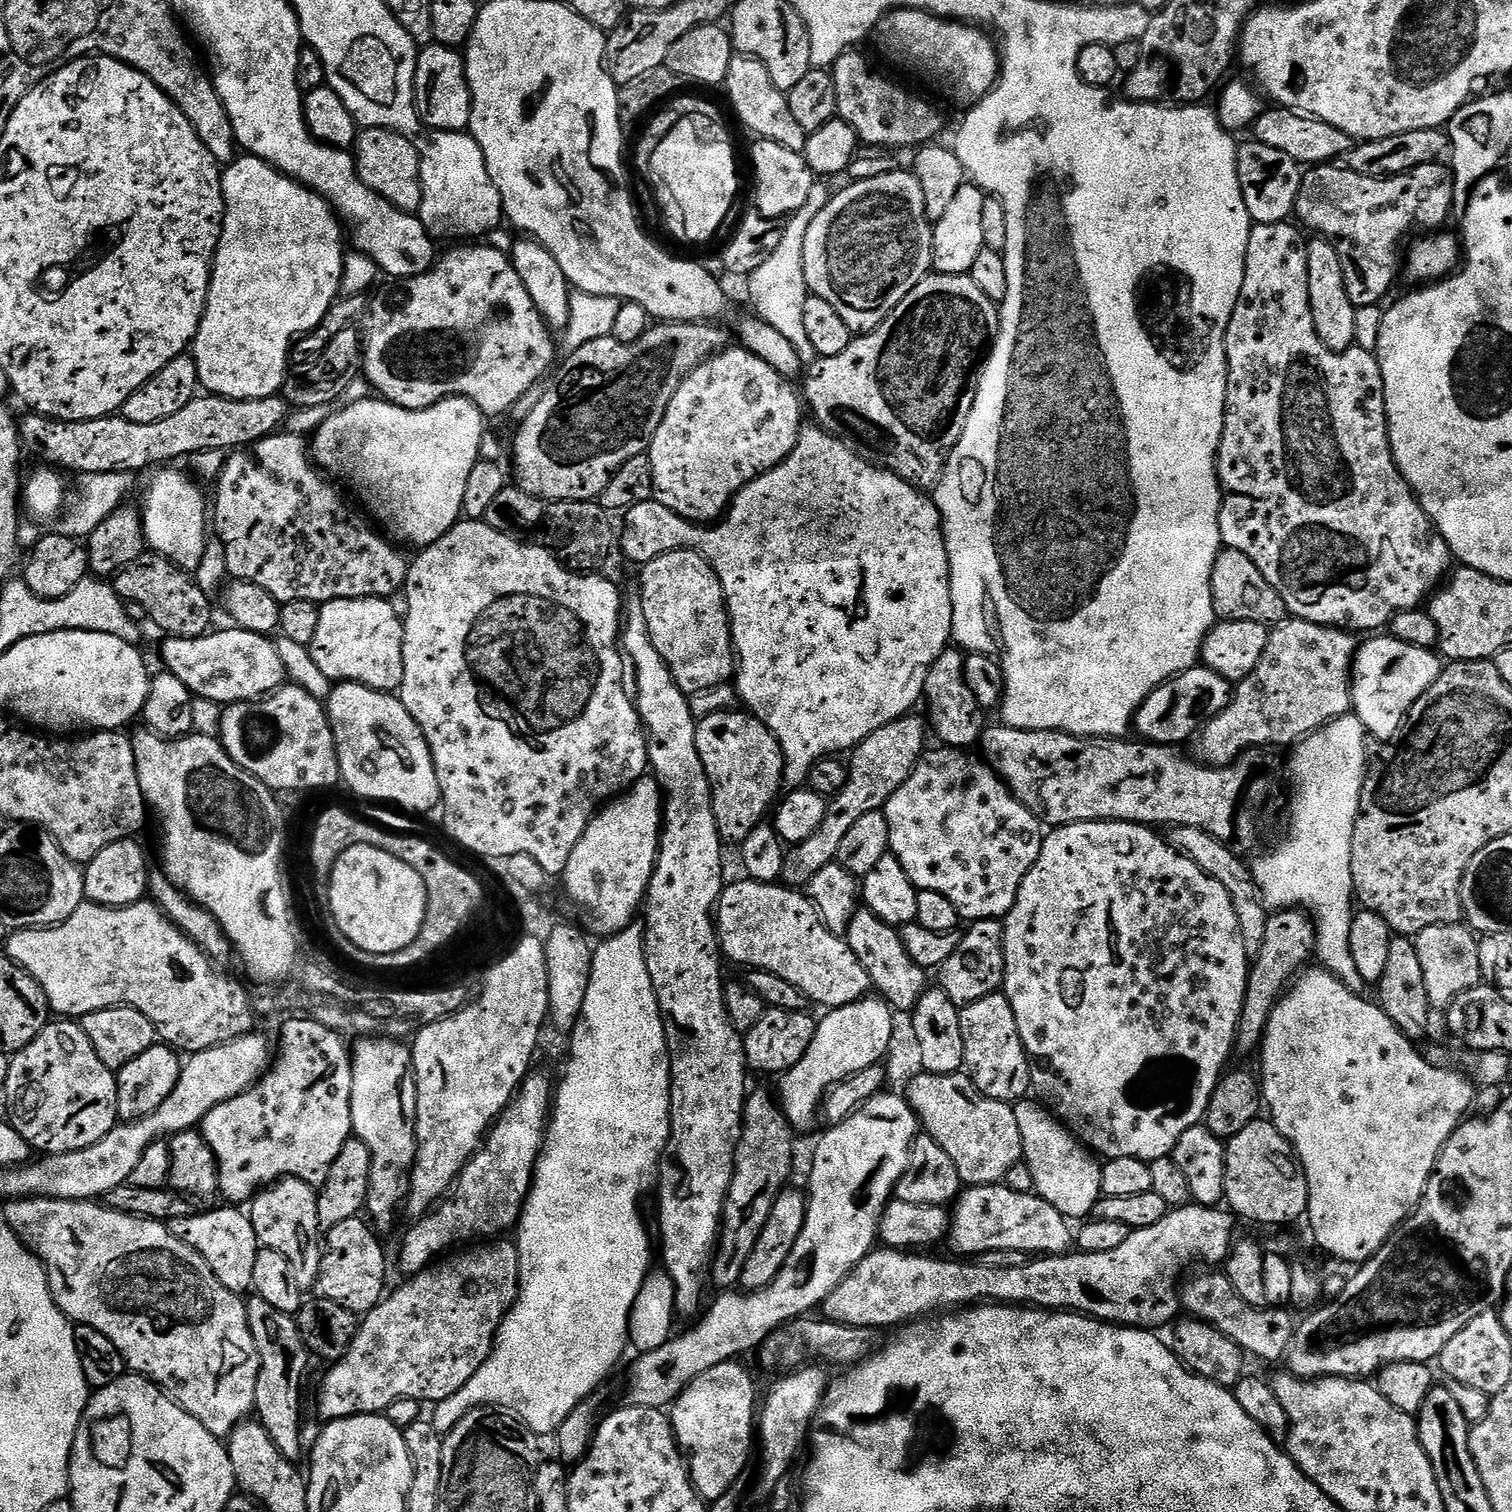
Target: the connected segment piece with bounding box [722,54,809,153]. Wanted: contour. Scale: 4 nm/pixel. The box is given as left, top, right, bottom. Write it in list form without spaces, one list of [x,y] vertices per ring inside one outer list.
[[[733,55],[730,70],[726,70],[726,78],[722,85],[728,91],[728,100],[736,111],[736,116],[753,132],[753,137],[778,142],[778,146],[786,146],[786,150],[803,153],[809,133],[798,126],[794,114],[790,114],[788,97],[774,82],[770,82],[770,70],[762,66],[762,62],[753,56]]]

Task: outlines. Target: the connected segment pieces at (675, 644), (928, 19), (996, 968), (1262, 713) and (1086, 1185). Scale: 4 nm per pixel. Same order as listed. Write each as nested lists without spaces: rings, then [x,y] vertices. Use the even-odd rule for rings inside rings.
[[[673,548],[651,557],[640,572],[638,599],[642,614],[646,614],[646,626],[654,642],[654,650],[662,654],[674,682],[686,694],[698,690],[710,690],[733,679],[736,666],[736,649],[732,646],[732,628],[728,625],[728,605],[724,603],[724,591],[718,574],[706,557],[691,548]]]
[[[897,8],[876,25],[874,40],[876,36],[881,50],[894,63],[905,64],[910,71],[933,80],[954,103],[975,106],[995,88],[1002,72],[1002,57],[987,34],[971,23],[933,16],[921,8]]]
[[[974,920],[967,925],[968,933],[965,931],[958,942],[958,950],[946,958],[946,962],[938,969],[938,987],[947,994],[950,1002],[957,1006],[973,1004],[978,998],[986,998],[990,994],[1001,991],[1004,986],[1004,971],[1006,970],[1006,958],[1004,957],[1004,926],[1000,920]]]
[[[1295,618],[1275,625],[1268,633],[1258,666],[1235,685],[1232,701],[1192,737],[1191,759],[1209,768],[1221,768],[1234,762],[1247,748],[1263,749],[1264,744],[1273,744],[1287,749],[1317,728],[1349,715],[1352,661],[1357,647],[1357,637],[1342,628],[1325,628]]]
[[[1023,1099],[1015,1105],[1015,1109],[1018,1130],[1022,1130],[1023,1161],[1033,1175],[1035,1195],[1054,1206],[1065,1218],[1087,1217],[1102,1195],[1101,1165],[1097,1157],[1047,1107],[1041,1106],[1035,1099]]]

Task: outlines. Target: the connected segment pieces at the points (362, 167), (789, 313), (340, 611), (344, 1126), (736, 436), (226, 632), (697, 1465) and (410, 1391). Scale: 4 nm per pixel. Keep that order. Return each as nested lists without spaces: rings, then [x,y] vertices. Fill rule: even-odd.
[[[385,128],[363,129],[356,138],[354,159],[358,178],[362,178],[362,182],[374,190],[374,194],[386,198],[386,202],[398,206],[404,212],[419,213],[422,202],[420,155],[409,137]]]
[[[813,186],[805,204],[802,205],[802,210],[787,217],[782,230],[782,242],[778,242],[774,254],[770,254],[770,258],[766,258],[766,262],[762,262],[762,266],[758,266],[758,270],[754,270],[746,280],[748,296],[756,307],[755,315],[774,326],[774,330],[778,330],[778,334],[782,334],[782,338],[786,338],[790,346],[798,350],[798,358],[804,366],[817,359],[817,355],[810,337],[806,334],[806,326],[803,325],[802,319],[802,310],[806,307],[806,298],[810,295],[802,266],[802,249],[806,247],[806,230],[810,230],[810,222],[818,218],[822,206],[826,206],[829,199],[830,192],[820,186]]]
[[[371,596],[357,600],[331,600],[320,605],[318,630],[314,630],[314,642],[310,651],[318,670],[333,682],[361,684],[379,692],[395,693],[402,682],[402,642],[404,622],[394,614],[387,599]]]
[[[288,1018],[285,1020],[288,1021],[280,1028],[280,1049],[277,1052],[275,1049],[274,1059],[271,1061],[268,1071],[252,1087],[245,1089],[244,1092],[234,1098],[222,1102],[218,1106],[214,1106],[214,1110],[210,1110],[210,1114],[206,1114],[206,1118],[201,1120],[198,1125],[199,1131],[203,1132],[206,1142],[216,1155],[218,1182],[220,1183],[219,1195],[221,1197],[225,1196],[228,1199],[225,1201],[232,1206],[247,1205],[261,1188],[267,1188],[269,1184],[274,1184],[277,1180],[283,1180],[289,1176],[298,1178],[302,1182],[309,1184],[312,1188],[319,1190],[326,1182],[326,1178],[330,1178],[330,1166],[334,1162],[334,1158],[338,1158],[339,1152],[342,1151],[342,1146],[346,1146],[346,1142],[353,1135],[352,1053],[349,1045],[344,1045],[345,1037],[341,1033],[322,1026],[317,1020],[311,1018]]]
[[[729,346],[723,352],[717,352],[715,356],[709,356],[704,360],[684,379],[682,386],[678,386],[674,398],[670,398],[670,406],[666,406],[666,414],[662,418],[662,426],[658,426],[652,444],[648,447],[646,455],[654,474],[654,499],[662,506],[677,512],[682,518],[691,520],[693,524],[704,526],[709,522],[719,521],[727,513],[733,498],[751,480],[757,480],[762,473],[770,471],[771,468],[777,468],[794,450],[802,427],[802,421],[800,421],[802,396],[797,385],[795,388],[792,384],[795,383],[789,377],[778,374],[778,370],[770,366],[770,362],[762,362],[762,358],[758,358],[743,346]]]
[[[227,626],[221,632],[209,630],[203,636],[178,638],[168,636],[160,648],[163,667],[179,678],[197,700],[208,700],[221,706],[259,700],[286,683],[282,658],[268,636],[245,628]]]
[[[729,1362],[726,1364],[719,1364],[714,1366],[710,1370],[706,1370],[706,1374],[702,1374],[698,1378],[694,1378],[694,1382],[688,1385],[683,1392],[680,1393],[680,1397],[676,1399],[675,1404],[670,1408],[670,1419],[672,1421],[672,1429],[676,1435],[676,1440],[680,1444],[680,1451],[687,1457],[686,1463],[688,1465],[688,1474],[692,1477],[692,1485],[696,1487],[696,1495],[705,1502],[714,1501],[726,1490],[731,1487],[731,1484],[737,1479],[740,1472],[745,1471],[749,1466],[748,1464],[748,1451],[754,1448],[754,1417],[758,1412],[758,1396],[756,1400],[756,1384],[752,1381],[752,1376],[746,1369],[740,1365],[740,1362]]]
[[[508,1238],[469,1247],[472,1248],[469,1252],[457,1251],[452,1254],[457,1256],[449,1255],[444,1258],[449,1260],[423,1268],[415,1276],[405,1279],[401,1288],[393,1292],[391,1289],[378,1307],[366,1313],[359,1321],[348,1352],[328,1368],[330,1370],[320,1384],[316,1400],[325,1421],[384,1414],[391,1404],[402,1398],[439,1402],[450,1398],[450,1394],[458,1394],[458,1390],[478,1374],[482,1362],[486,1362],[492,1353],[492,1344],[504,1315],[520,1295],[520,1251],[511,1239],[504,1239]]]

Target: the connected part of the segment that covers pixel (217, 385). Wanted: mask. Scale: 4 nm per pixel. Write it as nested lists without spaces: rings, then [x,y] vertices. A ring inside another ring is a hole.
[[[244,154],[227,165],[222,172],[222,190],[224,191],[224,225],[216,247],[216,254],[212,257],[212,281],[208,287],[202,322],[196,331],[195,340],[190,345],[190,354],[196,359],[200,387],[205,393],[235,400],[266,398],[277,395],[284,387],[286,373],[290,368],[288,351],[292,348],[292,339],[314,331],[327,318],[332,303],[340,296],[340,283],[346,255],[346,236],[342,231],[340,217],[336,215],[332,205],[324,197],[319,196],[310,188],[305,188],[297,180],[291,180],[284,173],[272,168],[265,160],[259,160],[256,156]]]

